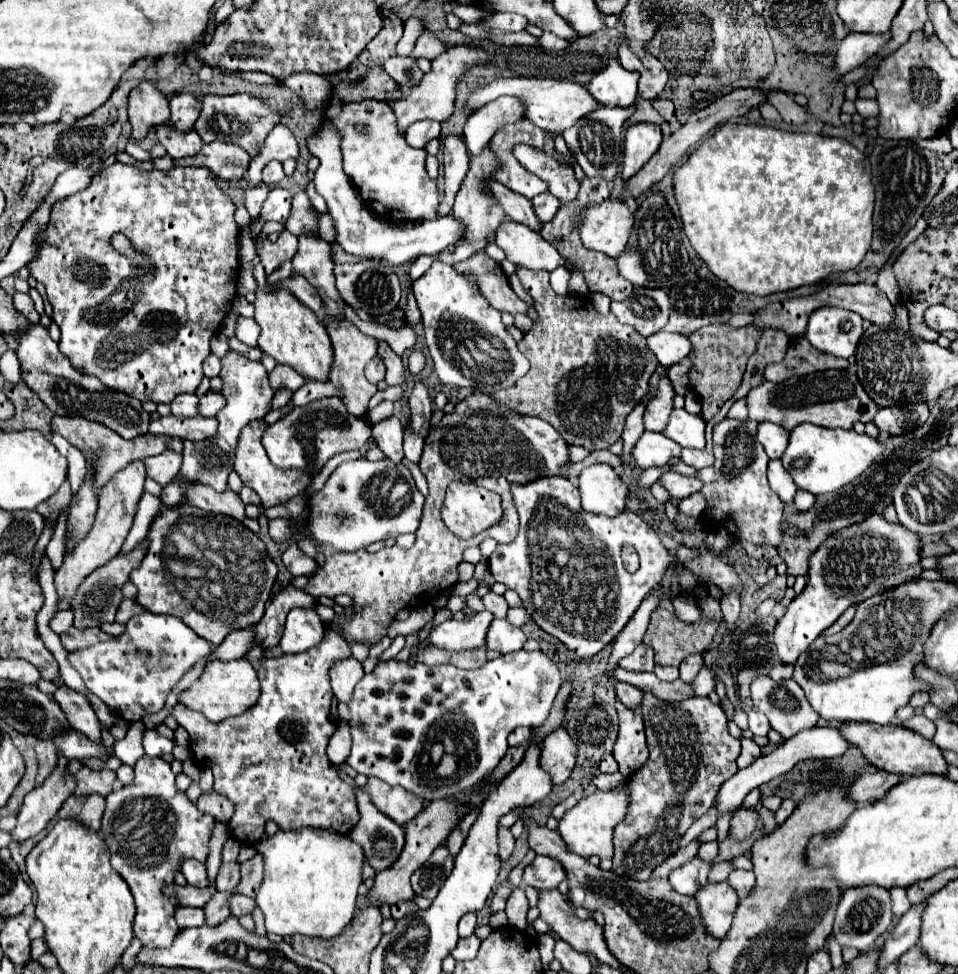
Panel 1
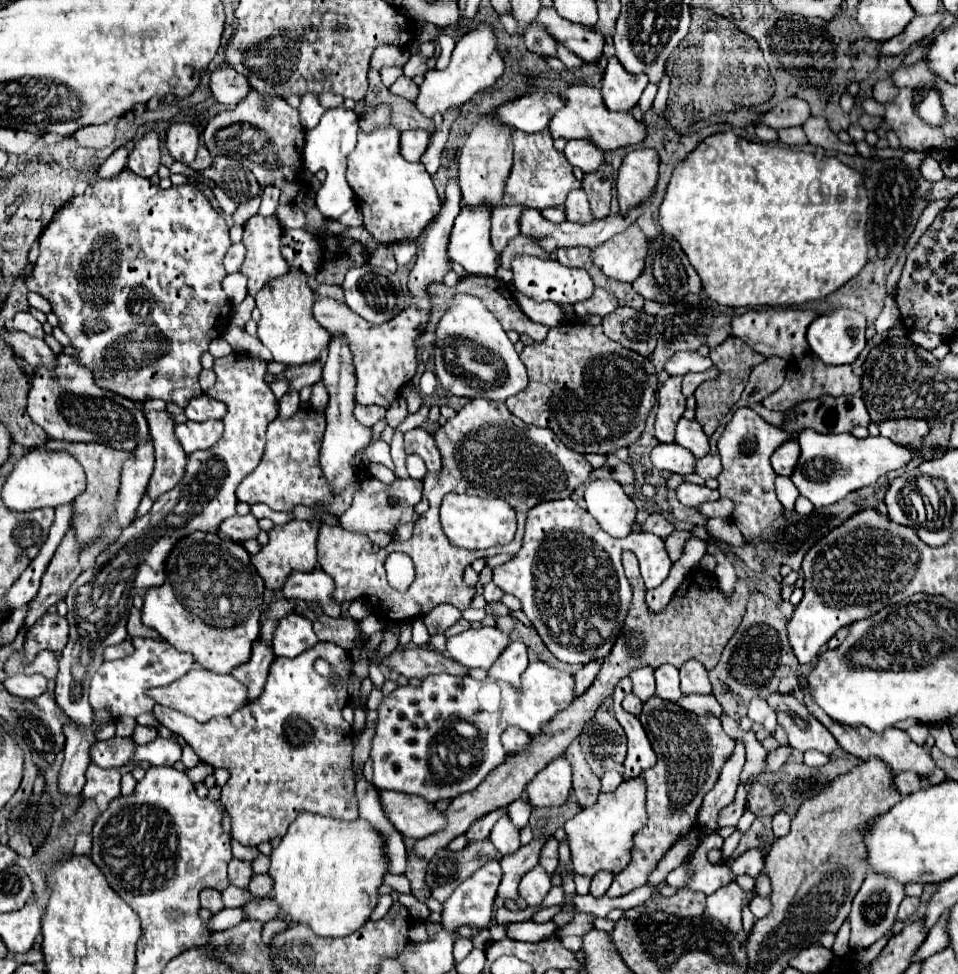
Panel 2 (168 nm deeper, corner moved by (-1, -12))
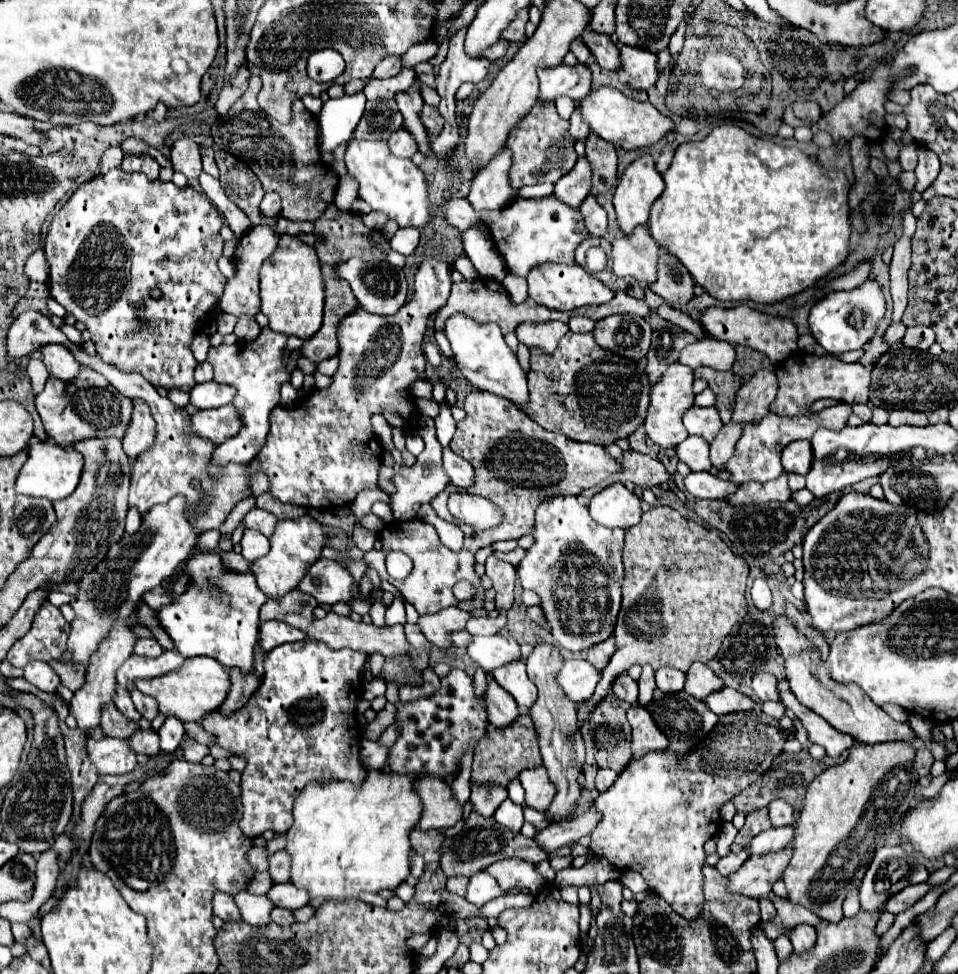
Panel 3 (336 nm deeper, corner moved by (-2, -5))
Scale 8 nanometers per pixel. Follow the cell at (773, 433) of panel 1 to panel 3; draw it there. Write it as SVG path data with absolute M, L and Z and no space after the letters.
M795 441L791 445L787 445L781 453L781 461L783 461L783 469L789 473L799 473L799 475L807 475L813 463L813 449L809 441Z

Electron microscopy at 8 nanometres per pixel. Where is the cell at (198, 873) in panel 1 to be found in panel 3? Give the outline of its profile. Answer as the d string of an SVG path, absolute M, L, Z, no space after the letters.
M215 893L213 909L215 909L215 915L221 917L223 921L241 921L239 907L235 905L233 897L227 893Z

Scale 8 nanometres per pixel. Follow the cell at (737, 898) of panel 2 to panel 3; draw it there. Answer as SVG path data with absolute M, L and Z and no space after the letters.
M787 845L781 851L751 855L745 865L729 877L731 891L747 897L765 897L773 889L773 885L783 877L791 853L793 847Z

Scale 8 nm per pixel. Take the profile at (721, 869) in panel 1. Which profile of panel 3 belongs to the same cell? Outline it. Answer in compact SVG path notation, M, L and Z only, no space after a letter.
M793 825L779 827L779 829L771 827L771 829L753 837L751 851L753 851L753 855L761 855L761 853L767 853L767 851L779 851L785 845L789 845L791 839L793 839Z

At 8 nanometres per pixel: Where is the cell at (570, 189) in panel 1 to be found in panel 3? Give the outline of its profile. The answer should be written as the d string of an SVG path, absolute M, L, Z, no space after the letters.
M589 195L587 201L583 201L583 205L579 209L581 209L583 217L585 217L585 225L587 225L589 233L593 237L603 237L607 233L607 213L597 203L597 199L593 195Z

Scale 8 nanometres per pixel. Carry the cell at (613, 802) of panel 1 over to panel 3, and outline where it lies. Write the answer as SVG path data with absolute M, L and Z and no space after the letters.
M741 711L719 717L715 729L705 739L705 745L695 747L683 757L665 749L631 759L615 783L595 801L595 807L603 813L603 821L591 833L589 851L605 857L619 871L637 871L647 881L649 889L661 895L675 913L687 921L695 921L701 915L705 901L701 867L707 855L703 843L709 837L715 837L721 827L719 807L767 773L783 753L785 741L787 731L779 725L779 719L769 717L763 711Z

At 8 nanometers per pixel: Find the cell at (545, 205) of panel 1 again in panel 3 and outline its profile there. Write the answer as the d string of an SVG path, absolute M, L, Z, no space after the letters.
M579 157L575 167L555 183L555 195L573 207L579 207L591 193L591 163L587 157Z

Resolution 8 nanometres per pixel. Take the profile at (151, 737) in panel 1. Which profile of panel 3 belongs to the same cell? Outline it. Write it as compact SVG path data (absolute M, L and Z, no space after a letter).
M167 717L159 729L159 735L161 735L161 749L175 751L181 745L183 735L185 735L183 721L179 717Z

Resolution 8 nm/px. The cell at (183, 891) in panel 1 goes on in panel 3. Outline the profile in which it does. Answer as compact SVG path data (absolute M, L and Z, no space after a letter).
M265 871L265 873L257 873L257 875L255 875L255 879L253 879L251 885L247 887L247 891L255 893L255 895L265 895L273 885L275 885L275 883L273 883L271 875Z

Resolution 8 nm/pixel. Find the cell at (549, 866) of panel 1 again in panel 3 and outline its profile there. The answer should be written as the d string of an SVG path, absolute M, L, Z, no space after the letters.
M521 859L497 861L495 865L487 867L487 873L491 873L499 881L503 891L529 889L531 895L537 895L545 883L545 879L537 873L537 867Z

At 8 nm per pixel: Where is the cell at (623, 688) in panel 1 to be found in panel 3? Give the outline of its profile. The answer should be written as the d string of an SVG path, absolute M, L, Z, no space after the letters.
M623 671L623 673L619 673L619 677L615 677L615 681L613 681L613 693L615 693L619 699L635 705L635 703L637 703L637 681L633 681L627 671Z

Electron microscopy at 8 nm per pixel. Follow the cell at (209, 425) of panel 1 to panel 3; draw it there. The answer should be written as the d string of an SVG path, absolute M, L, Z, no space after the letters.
M233 405L219 407L219 409L205 409L193 415L193 431L199 437L207 437L221 445L225 439L235 437L239 433L241 417Z

